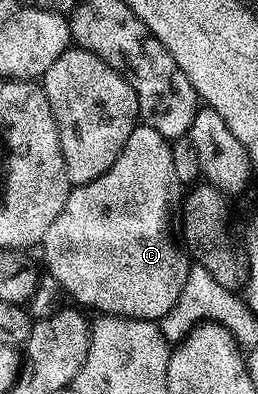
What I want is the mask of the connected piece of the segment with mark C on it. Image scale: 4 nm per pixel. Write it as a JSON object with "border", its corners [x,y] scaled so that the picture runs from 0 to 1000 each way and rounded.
{"border":[[[531,312],[527,327],[504,340],[504,350],[488,350],[481,388],[465,393],[457,411],[442,411],[442,421],[411,442],[395,442],[395,452],[364,452],[364,462],[291,470],[267,485],[256,523],[240,523],[240,543],[225,543],[225,553],[209,553],[194,584],[178,584],[163,612],[171,670],[186,678],[174,680],[182,698],[205,701],[233,718],[236,734],[260,749],[267,741],[298,761],[283,761],[298,774],[322,777],[329,784],[360,782],[372,797],[616,817],[659,787],[659,777],[674,777],[674,766],[690,766],[690,746],[705,746],[705,726],[721,726],[721,695],[736,678],[736,660],[717,632],[690,617],[686,602],[682,609],[667,602],[674,530],[702,515],[702,508],[705,472],[690,462],[690,442],[674,442],[674,391],[655,348],[612,340],[612,330],[597,330],[578,315]]]}

